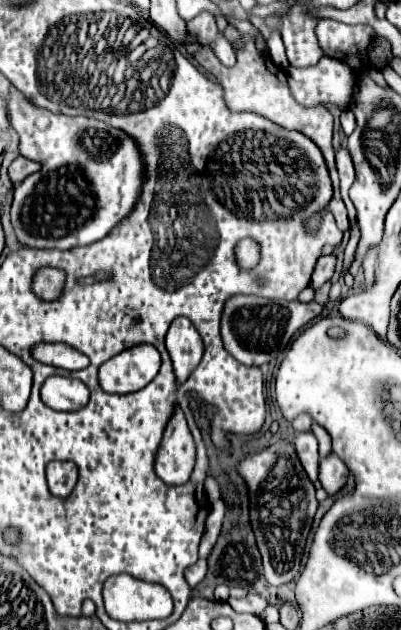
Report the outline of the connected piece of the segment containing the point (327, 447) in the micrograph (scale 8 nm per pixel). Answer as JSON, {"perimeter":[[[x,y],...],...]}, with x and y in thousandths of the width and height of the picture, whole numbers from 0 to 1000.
{"perimeter":[[[781,671],[776,681],[781,681],[786,694],[796,697],[796,722],[810,725],[810,722],[825,716],[825,694],[820,694],[820,687],[815,687],[796,671]]]}

